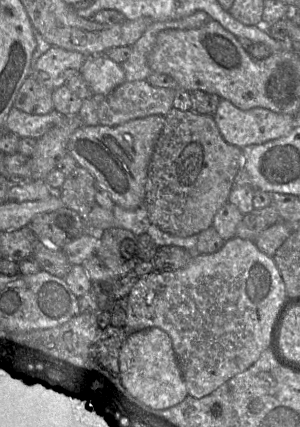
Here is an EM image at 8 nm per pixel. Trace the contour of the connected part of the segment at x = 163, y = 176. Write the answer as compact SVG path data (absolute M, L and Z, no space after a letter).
M172 107L165 115L164 127L148 165L143 207L149 222L181 237L197 235L213 227L215 215L229 201L230 193L235 186L235 177L241 169L243 169L242 149L225 141L213 116Z

